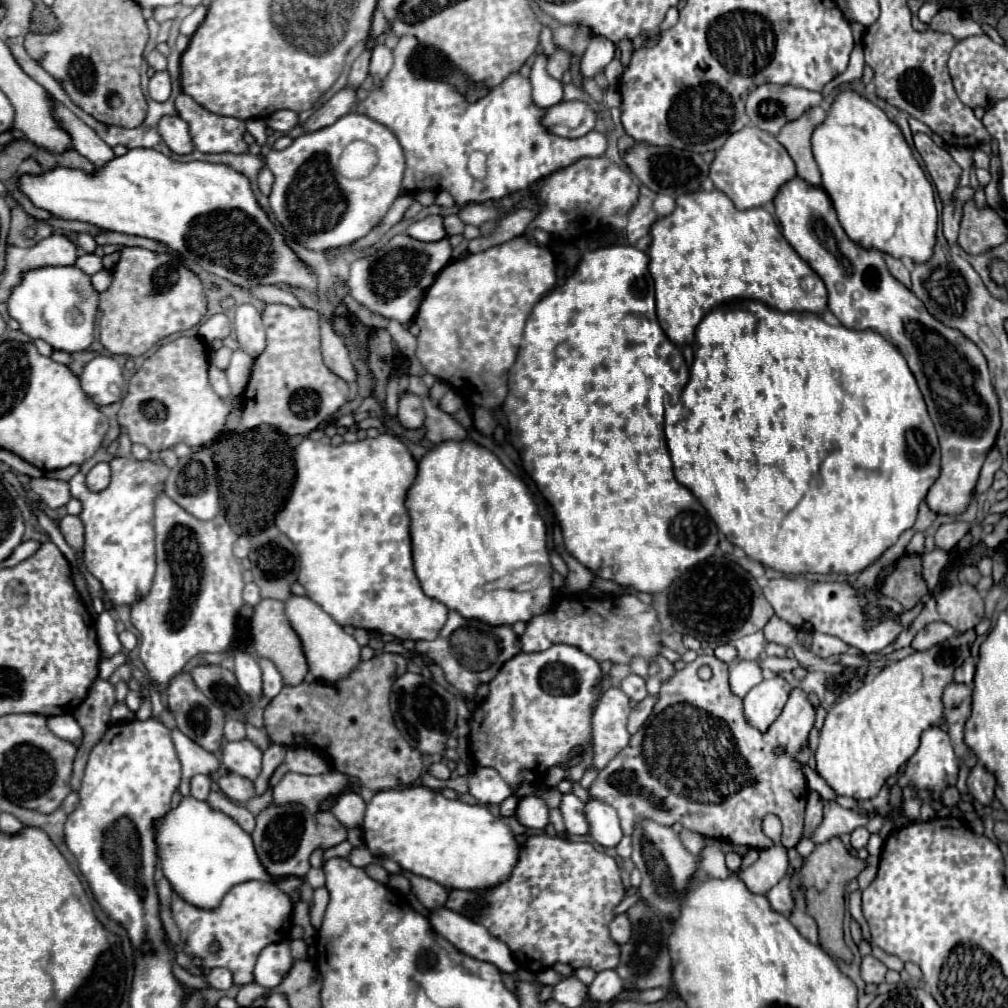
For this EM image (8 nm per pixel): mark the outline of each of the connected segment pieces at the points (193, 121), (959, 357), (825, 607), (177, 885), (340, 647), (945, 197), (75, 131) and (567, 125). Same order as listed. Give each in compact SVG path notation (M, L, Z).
M186 93L176 97L176 111L190 125L190 137L198 151L248 153L248 145L244 141L246 125L242 119L214 115Z
M794 177L778 191L774 207L788 243L822 277L828 289L828 309L838 321L848 329L872 329L880 333L906 359L924 395L942 449L942 471L930 487L926 503L938 515L964 513L974 497L984 459L996 443L1000 429L998 395L986 357L958 329L934 319L924 303L890 275L880 251L862 249L850 241L822 187L810 187L810 183Z
M780 577L780 579L770 579L770 583L764 587L764 597L768 603L774 607L774 613L778 619L790 623L798 631L806 633L828 633L834 637L840 637L844 643L854 645L862 653L880 653L886 645L890 645L902 631L898 617L896 619L886 619L880 621L874 629L864 629L866 613L864 605L868 601L876 599L876 591L858 597L854 587L848 583L812 583L804 579L790 579L790 577Z
M184 797L176 809L158 821L156 839L162 871L172 889L196 907L216 907L230 887L252 879L276 885L292 899L292 903L300 897L302 883L294 883L294 875L272 877L258 859L250 835L242 831L242 827L228 815L210 809L206 801Z
M294 595L294 599L290 599L290 603L284 603L284 607L286 607L288 621L292 623L294 631L302 639L304 653L308 659L308 669L316 681L334 685L340 679L346 679L358 667L360 645L356 643L356 639L352 635L344 633L344 629L330 615L326 615L326 611L322 611L322 607L318 607L308 597L296 597L296 595Z
M914 133L914 147L920 153L938 193L944 203L952 199L954 189L958 187L960 179L960 165L950 157L950 153L944 147L938 147L928 135L924 133Z
M58 101L54 107L54 117L72 135L74 149L80 155L84 155L88 161L92 161L96 167L104 167L108 161L112 161L116 157L110 145L102 143L102 139L98 139L98 135L90 127L86 127L70 109L62 107L62 103L58 103Z
M562 101L544 109L544 117L540 123L548 133L556 137L578 139L594 129L596 113L590 105L582 101Z

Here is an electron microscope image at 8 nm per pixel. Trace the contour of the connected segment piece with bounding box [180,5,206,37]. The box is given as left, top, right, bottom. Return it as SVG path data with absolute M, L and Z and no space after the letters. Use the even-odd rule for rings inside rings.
M198 5L198 7L184 19L184 23L180 25L180 33L186 35L186 37L190 37L190 35L196 31L196 27L202 23L204 15L206 15L206 7L204 7L204 5Z

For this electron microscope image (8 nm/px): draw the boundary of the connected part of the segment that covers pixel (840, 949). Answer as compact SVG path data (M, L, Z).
M832 837L830 841L816 845L816 849L804 859L802 869L796 873L794 881L796 885L804 891L806 897L806 913L814 917L818 923L818 933L820 933L820 947L838 959L850 961L852 953L844 943L842 935L842 917L844 917L844 885L850 879L856 879L858 873L864 869L864 861L852 857L840 837Z

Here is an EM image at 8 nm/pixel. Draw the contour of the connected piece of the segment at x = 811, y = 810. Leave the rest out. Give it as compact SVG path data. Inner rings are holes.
M812 791L808 795L808 805L806 805L806 825L802 831L804 839L810 839L816 831L816 827L822 823L824 819L824 799L820 797L818 791Z

